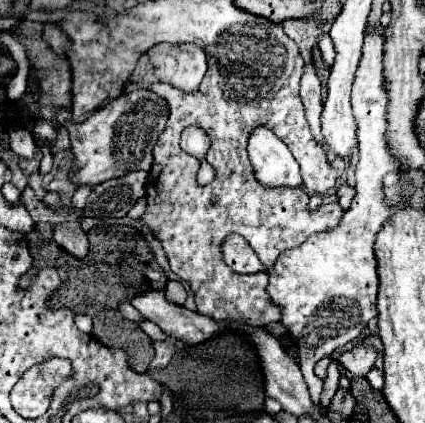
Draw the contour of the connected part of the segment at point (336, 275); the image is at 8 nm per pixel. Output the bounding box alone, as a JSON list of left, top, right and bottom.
[268,26,396,404]

